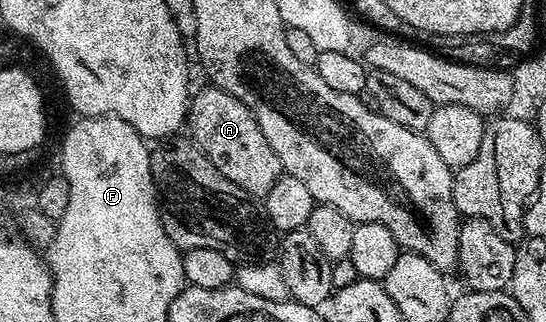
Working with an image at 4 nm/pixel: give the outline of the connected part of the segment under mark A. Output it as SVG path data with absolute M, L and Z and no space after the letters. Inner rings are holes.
M208 84L205 87L205 90L200 90L197 94L195 91L190 98L186 126L187 129L192 129L193 139L191 138L191 141L196 149L208 157L210 164L214 164L214 168L218 168L218 172L222 172L222 176L226 180L230 180L235 186L242 188L245 194L249 196L268 194L270 188L274 188L276 181L282 177L282 167L274 148L270 148L266 136L262 136L262 128L256 123L254 116L246 108L246 104L242 104L242 100L230 96L230 92L220 90L217 86Z

